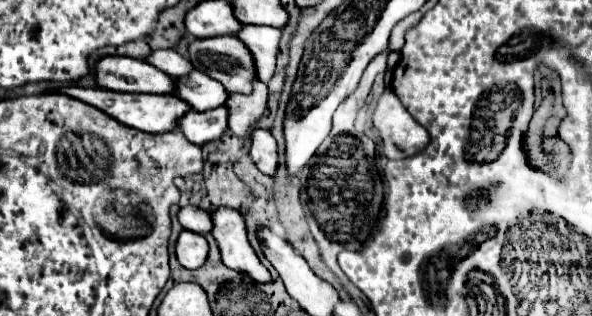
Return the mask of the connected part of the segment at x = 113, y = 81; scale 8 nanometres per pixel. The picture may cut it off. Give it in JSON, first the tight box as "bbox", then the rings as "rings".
{"bbox":[97,56,175,94],"rings":[[[107,56],[97,64],[97,84],[115,92],[175,94],[175,78],[129,56]]]}

